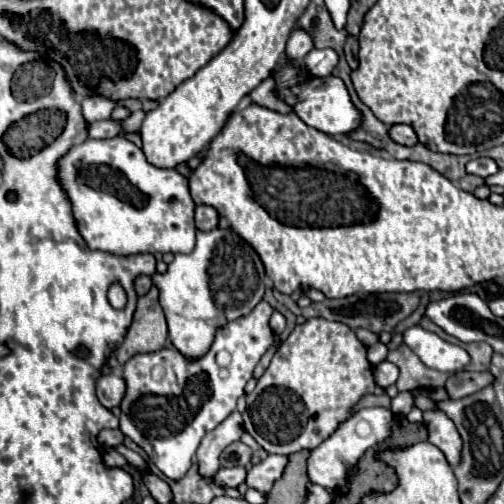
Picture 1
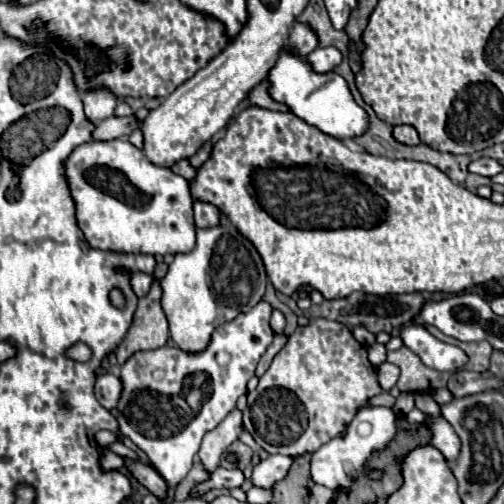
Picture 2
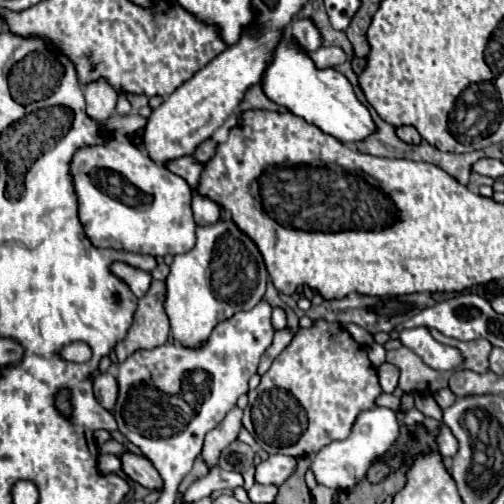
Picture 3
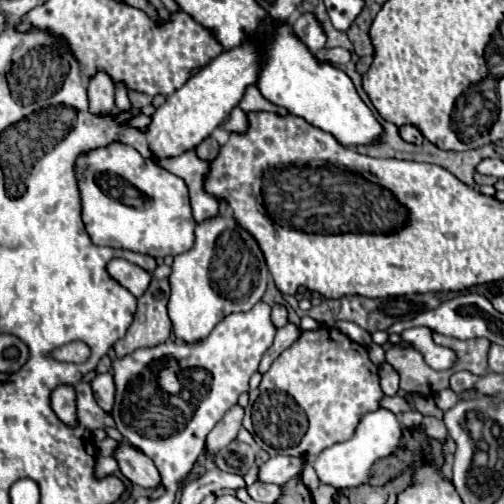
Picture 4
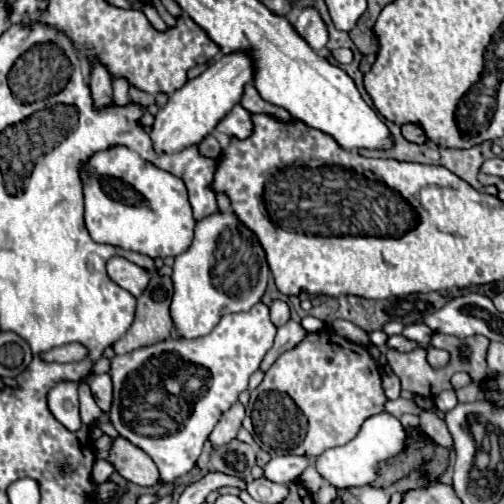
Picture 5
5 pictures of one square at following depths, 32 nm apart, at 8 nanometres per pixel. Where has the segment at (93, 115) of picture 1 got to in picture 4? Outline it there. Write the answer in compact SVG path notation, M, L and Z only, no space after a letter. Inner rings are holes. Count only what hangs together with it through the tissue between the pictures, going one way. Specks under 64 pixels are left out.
M98 72L88 82L86 92L88 92L90 112L94 116L108 116L114 112L114 84L104 72Z

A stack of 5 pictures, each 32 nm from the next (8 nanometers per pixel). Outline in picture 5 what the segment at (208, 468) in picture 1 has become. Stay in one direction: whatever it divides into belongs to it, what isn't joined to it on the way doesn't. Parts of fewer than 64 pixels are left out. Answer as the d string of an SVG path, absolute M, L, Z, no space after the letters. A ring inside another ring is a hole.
M236 402L236 404L220 418L220 422L216 424L216 428L214 428L212 434L208 436L212 448L224 446L224 444L228 444L230 440L234 440L236 434L238 434L238 428L242 426L242 420L244 420L244 406L242 406L240 402Z

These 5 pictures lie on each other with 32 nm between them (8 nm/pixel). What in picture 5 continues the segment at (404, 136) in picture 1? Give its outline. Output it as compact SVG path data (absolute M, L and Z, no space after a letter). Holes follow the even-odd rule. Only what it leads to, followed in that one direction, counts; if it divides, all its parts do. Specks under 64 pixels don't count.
M404 124L404 126L402 126L402 136L404 136L408 142L414 142L414 144L424 144L424 142L426 142L424 130L422 130L418 124Z

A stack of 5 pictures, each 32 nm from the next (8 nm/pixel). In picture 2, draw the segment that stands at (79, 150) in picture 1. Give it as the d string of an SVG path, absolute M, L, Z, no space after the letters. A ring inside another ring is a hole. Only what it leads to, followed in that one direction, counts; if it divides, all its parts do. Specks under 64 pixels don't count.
M118 138L80 144L64 162L64 178L76 204L78 226L92 248L120 254L178 254L194 248L194 200L188 180L148 162L134 144Z

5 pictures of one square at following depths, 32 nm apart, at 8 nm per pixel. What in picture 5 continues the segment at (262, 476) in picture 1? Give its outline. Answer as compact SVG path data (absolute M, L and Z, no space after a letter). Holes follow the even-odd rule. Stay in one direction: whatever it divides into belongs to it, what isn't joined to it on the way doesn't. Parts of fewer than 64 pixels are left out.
M276 456L264 466L264 478L278 484L288 484L298 480L308 464L308 456Z

